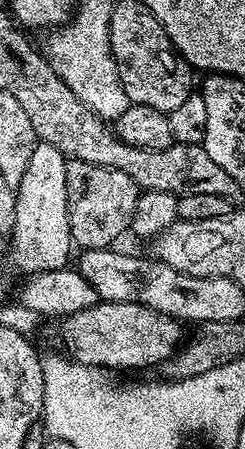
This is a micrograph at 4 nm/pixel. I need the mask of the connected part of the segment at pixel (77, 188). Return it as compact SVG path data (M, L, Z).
M68 160L65 167L65 183L67 184L67 218L71 240L80 250L110 249L115 240L131 228L133 211L137 207L137 199L141 192L137 183L125 175L125 171L113 171L113 167L97 167L97 163Z

